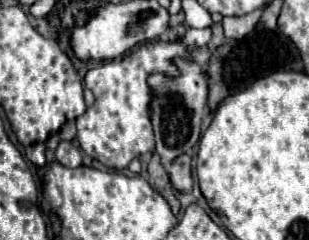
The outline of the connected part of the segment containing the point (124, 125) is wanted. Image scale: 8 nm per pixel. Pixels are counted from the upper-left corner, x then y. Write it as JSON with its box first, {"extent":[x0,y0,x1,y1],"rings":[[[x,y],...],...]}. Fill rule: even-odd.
{"extent":[76,29,212,169],"rings":[[[188,29],[184,33],[182,41],[180,39],[148,41],[148,43],[142,43],[136,51],[126,53],[122,59],[110,59],[110,61],[104,61],[102,65],[96,65],[94,69],[90,69],[84,77],[84,83],[94,93],[94,105],[88,107],[86,113],[76,119],[76,127],[78,127],[76,137],[78,137],[82,151],[86,155],[90,155],[92,159],[100,161],[108,169],[126,169],[132,159],[138,159],[144,153],[152,153],[154,151],[154,131],[152,131],[152,121],[148,115],[150,103],[152,103],[152,89],[148,87],[148,75],[152,75],[152,73],[164,73],[168,77],[180,75],[180,71],[176,71],[174,59],[192,59],[192,53],[200,47],[204,47],[210,41],[210,35],[212,35],[210,29]]]}

